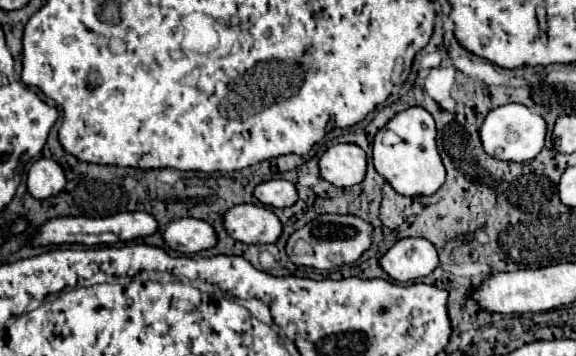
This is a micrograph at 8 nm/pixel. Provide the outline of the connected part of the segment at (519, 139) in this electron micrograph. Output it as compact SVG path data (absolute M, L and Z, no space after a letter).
M504 104L490 110L480 128L480 140L484 152L494 160L510 160L510 162L526 162L532 160L544 148L546 122L540 114L534 114L530 108L522 104Z

